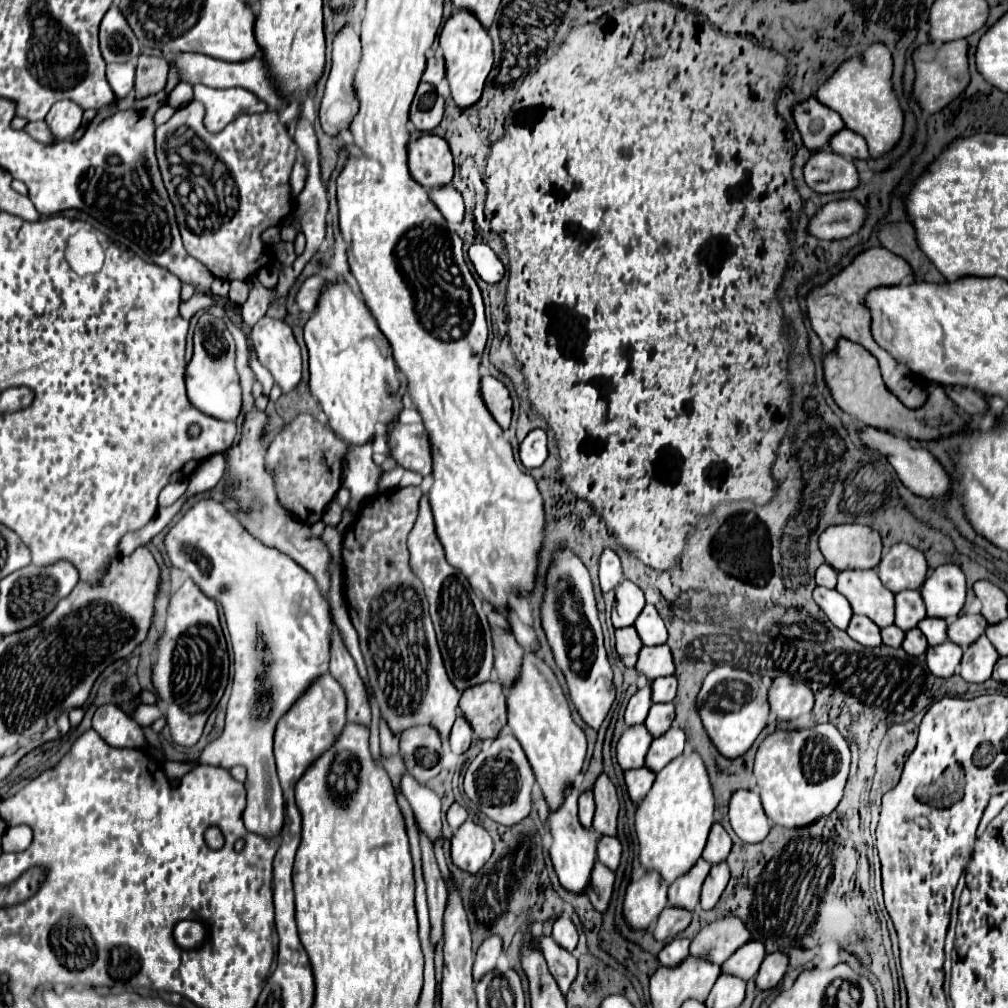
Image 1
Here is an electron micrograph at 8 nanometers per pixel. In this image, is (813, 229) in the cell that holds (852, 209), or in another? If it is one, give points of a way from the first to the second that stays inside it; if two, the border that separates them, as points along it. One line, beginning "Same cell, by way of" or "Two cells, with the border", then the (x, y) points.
Same cell, by way of (818, 223)

